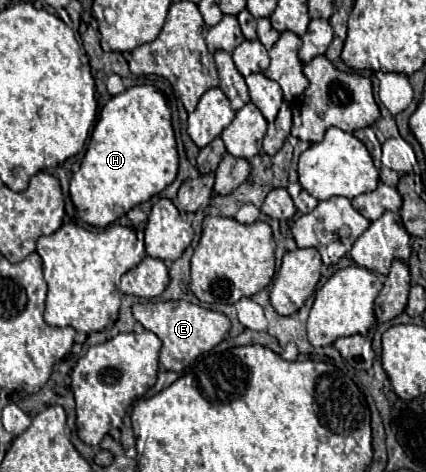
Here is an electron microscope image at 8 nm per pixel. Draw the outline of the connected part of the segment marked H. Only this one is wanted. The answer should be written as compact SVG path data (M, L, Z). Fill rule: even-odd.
M132 86L112 96L100 110L82 166L70 180L70 196L86 224L106 228L130 208L170 186L176 172L178 152L170 106L154 86Z

